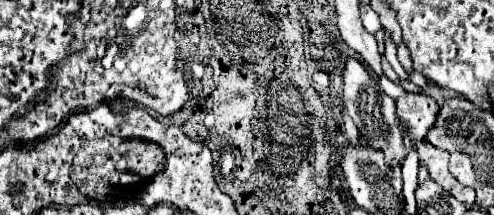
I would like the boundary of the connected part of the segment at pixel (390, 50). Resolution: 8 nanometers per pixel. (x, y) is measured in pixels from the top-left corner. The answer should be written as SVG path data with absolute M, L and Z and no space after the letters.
M384 29L384 33L386 33L386 39L384 39L384 45L386 45L384 55L386 55L386 59L390 61L392 69L396 71L396 75L398 75L400 79L408 79L408 73L404 71L404 67L400 65L400 61L398 61L398 57L396 57L396 45L394 45L392 37L390 37L390 31L386 31L386 29Z

